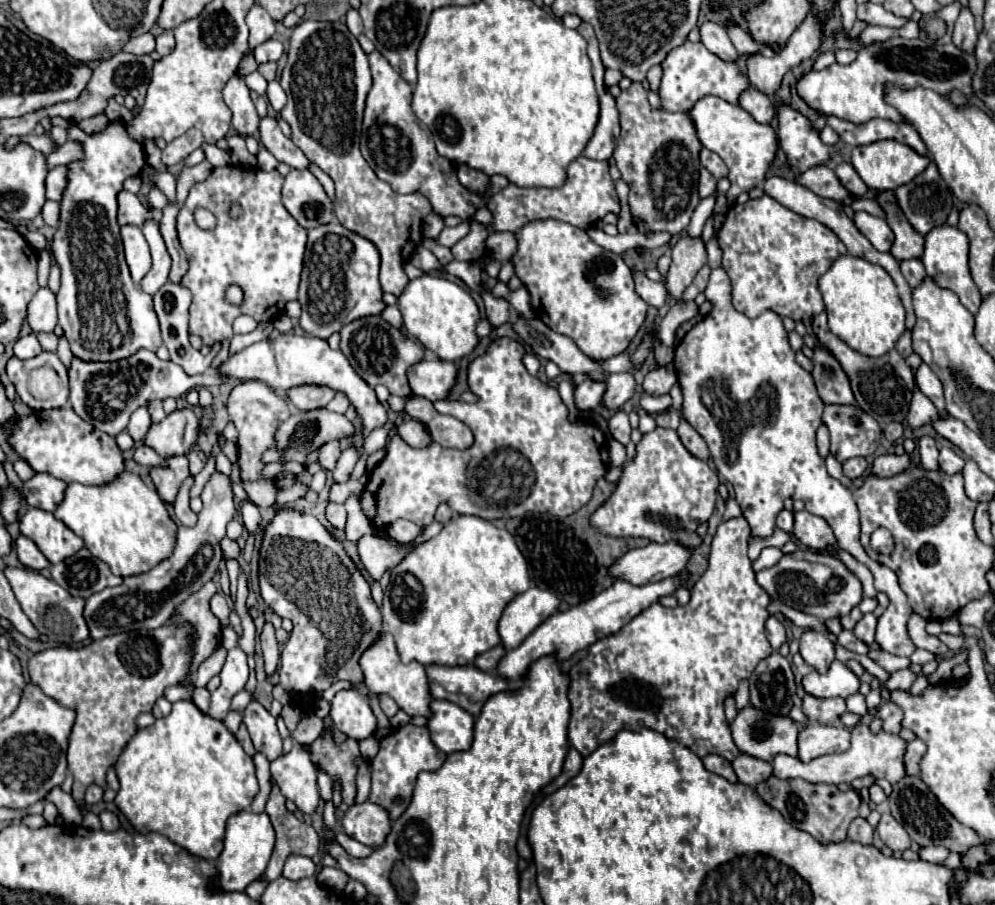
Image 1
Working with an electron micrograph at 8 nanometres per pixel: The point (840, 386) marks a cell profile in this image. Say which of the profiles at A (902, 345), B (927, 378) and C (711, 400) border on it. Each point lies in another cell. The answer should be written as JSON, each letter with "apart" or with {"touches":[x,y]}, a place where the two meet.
{"A":"apart","B":"apart","C":{"touches":[816,389]}}

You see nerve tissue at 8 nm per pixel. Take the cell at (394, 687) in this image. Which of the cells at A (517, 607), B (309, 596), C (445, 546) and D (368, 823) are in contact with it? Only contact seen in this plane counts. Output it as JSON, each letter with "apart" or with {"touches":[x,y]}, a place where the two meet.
{"A":"apart","B":{"touches":[362,653]},"C":{"touches":[398,651]},"D":"apart"}

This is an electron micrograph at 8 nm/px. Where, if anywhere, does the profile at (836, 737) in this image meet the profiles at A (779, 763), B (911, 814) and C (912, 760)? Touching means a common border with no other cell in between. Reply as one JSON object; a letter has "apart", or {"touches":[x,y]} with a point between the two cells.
{"A":{"touches":[830,753]},"B":"apart","C":"apart"}

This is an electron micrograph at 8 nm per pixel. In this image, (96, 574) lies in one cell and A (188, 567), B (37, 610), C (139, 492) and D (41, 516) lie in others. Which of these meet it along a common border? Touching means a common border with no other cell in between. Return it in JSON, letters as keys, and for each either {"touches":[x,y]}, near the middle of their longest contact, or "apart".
{"A":{"touches":[105,588]},"B":{"touches":[65,588]},"C":{"touches":[104,562]},"D":{"touches":[66,558]}}

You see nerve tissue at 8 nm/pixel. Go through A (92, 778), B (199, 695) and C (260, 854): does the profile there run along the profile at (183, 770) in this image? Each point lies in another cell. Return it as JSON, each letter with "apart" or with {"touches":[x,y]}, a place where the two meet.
{"A":{"touches":[125,746]},"B":{"touches":[198,707]},"C":{"touches":[225,830]}}

